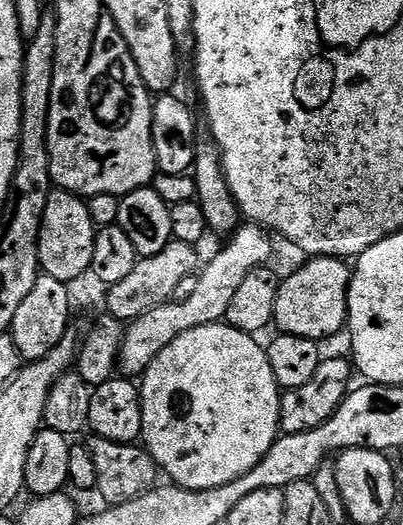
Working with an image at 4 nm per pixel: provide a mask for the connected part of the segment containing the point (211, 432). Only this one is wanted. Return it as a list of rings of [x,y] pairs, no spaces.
[[[226,322],[210,324],[209,326],[197,326],[197,330],[185,330],[181,338],[173,338],[157,358],[147,367],[147,371],[141,377],[141,395],[143,398],[143,434],[142,443],[145,445],[147,452],[155,459],[156,465],[163,468],[172,476],[174,483],[181,488],[192,488],[193,490],[209,490],[213,486],[225,486],[225,482],[233,482],[241,478],[261,458],[265,458],[267,451],[273,446],[273,442],[280,435],[279,430],[279,398],[281,389],[279,383],[273,378],[273,366],[269,366],[267,349],[261,343],[258,344],[256,337],[249,332],[242,332],[231,327]]]

